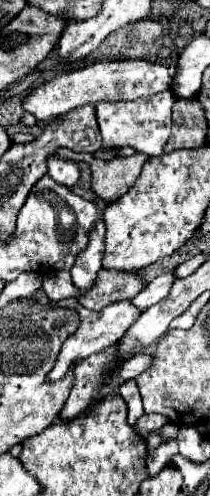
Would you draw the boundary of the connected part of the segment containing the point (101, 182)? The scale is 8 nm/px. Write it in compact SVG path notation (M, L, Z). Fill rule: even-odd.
M58 149L56 155L70 161L86 161L92 167L92 173L96 175L94 193L106 203L120 199L140 175L142 165L150 159L144 153L134 153L130 157L114 157L112 161L98 161L88 153L76 153L70 149Z

